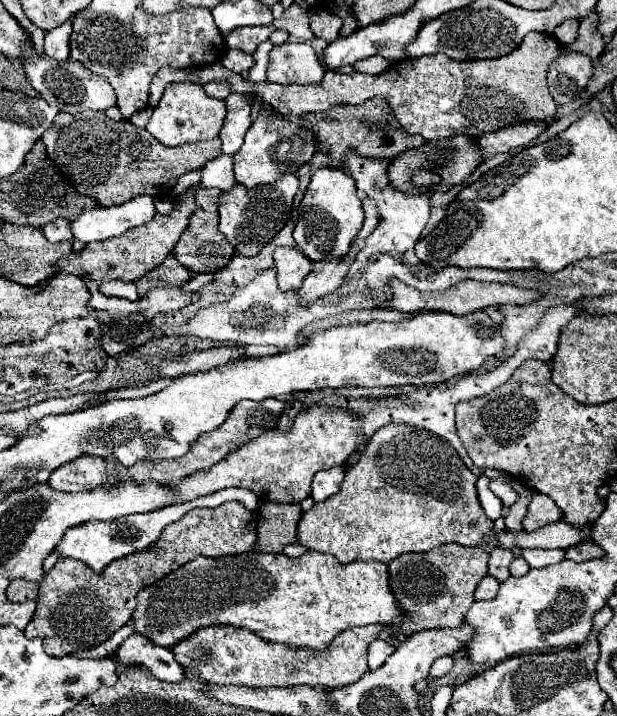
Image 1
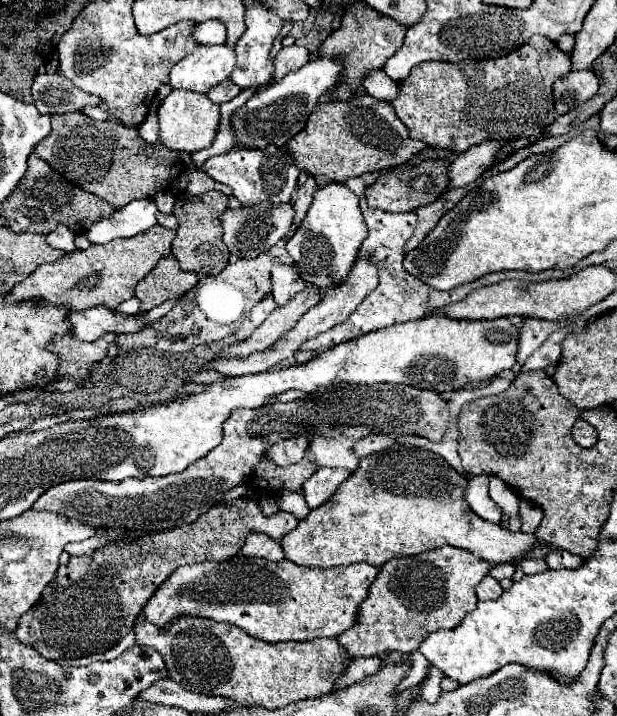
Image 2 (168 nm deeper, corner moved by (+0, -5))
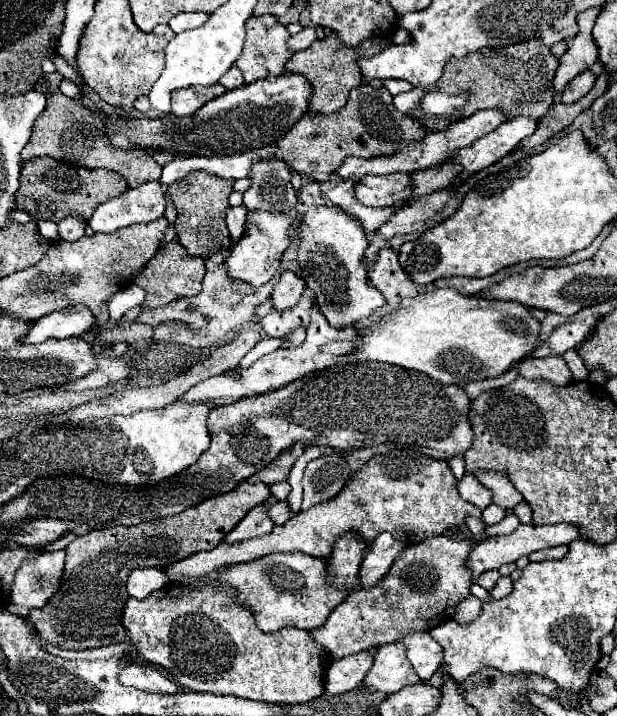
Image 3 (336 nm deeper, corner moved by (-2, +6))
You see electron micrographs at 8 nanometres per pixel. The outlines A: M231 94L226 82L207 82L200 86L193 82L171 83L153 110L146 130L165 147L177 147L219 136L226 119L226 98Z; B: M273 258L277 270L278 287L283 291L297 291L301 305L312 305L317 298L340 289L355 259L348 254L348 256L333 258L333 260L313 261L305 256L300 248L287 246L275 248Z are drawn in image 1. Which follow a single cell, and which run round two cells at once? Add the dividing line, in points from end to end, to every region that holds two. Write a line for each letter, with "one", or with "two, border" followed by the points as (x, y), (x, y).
A: two, border (203, 86), (203, 89), (211, 97), (225, 101)
B: two, border (314, 261), (311, 270), (303, 278), (297, 291)

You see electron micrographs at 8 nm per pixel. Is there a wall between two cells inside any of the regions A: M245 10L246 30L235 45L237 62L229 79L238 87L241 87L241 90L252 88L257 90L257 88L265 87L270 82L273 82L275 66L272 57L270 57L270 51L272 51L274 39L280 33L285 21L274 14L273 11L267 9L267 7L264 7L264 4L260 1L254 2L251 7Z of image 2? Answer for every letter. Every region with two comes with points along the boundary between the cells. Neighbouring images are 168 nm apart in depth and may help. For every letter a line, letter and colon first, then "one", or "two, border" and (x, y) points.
A: one

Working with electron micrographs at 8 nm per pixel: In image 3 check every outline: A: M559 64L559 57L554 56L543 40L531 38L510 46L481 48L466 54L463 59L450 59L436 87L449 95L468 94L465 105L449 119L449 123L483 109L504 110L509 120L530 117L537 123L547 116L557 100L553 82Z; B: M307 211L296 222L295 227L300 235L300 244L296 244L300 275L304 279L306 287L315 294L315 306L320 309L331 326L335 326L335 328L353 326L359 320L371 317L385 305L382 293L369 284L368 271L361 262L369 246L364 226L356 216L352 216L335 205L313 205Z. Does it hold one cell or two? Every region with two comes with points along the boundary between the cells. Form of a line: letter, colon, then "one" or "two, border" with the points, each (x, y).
A: one
B: one

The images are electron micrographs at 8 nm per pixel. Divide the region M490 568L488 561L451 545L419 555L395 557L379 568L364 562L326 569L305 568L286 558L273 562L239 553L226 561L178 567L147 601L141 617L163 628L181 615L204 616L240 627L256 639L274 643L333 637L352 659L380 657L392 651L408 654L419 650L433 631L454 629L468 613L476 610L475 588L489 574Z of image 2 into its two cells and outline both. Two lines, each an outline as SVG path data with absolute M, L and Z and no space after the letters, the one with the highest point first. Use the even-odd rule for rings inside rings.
M451 545L419 555L395 557L379 567L368 596L360 603L356 623L335 638L352 659L380 657L392 651L413 653L430 633L454 629L468 613L476 610L475 588L490 568L488 561Z
M239 553L226 561L207 561L178 567L147 601L141 617L163 628L181 615L204 616L240 627L256 639L274 643L335 638L356 623L360 603L368 596L368 588L378 572L379 568L364 562L326 569L305 568L287 561L286 558L273 562Z

